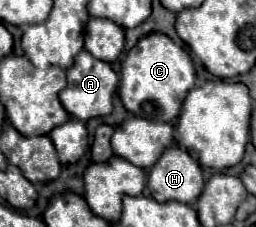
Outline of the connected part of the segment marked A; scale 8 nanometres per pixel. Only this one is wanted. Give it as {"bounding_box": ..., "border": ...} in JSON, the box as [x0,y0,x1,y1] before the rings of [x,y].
{"bounding_box":[60,51,118,121],"border":[[[80,51],[74,67],[68,69],[68,85],[60,93],[60,101],[64,103],[64,109],[76,119],[88,121],[92,117],[106,117],[112,111],[112,97],[116,87],[118,75],[112,71],[110,63],[92,57],[88,51]]]}

